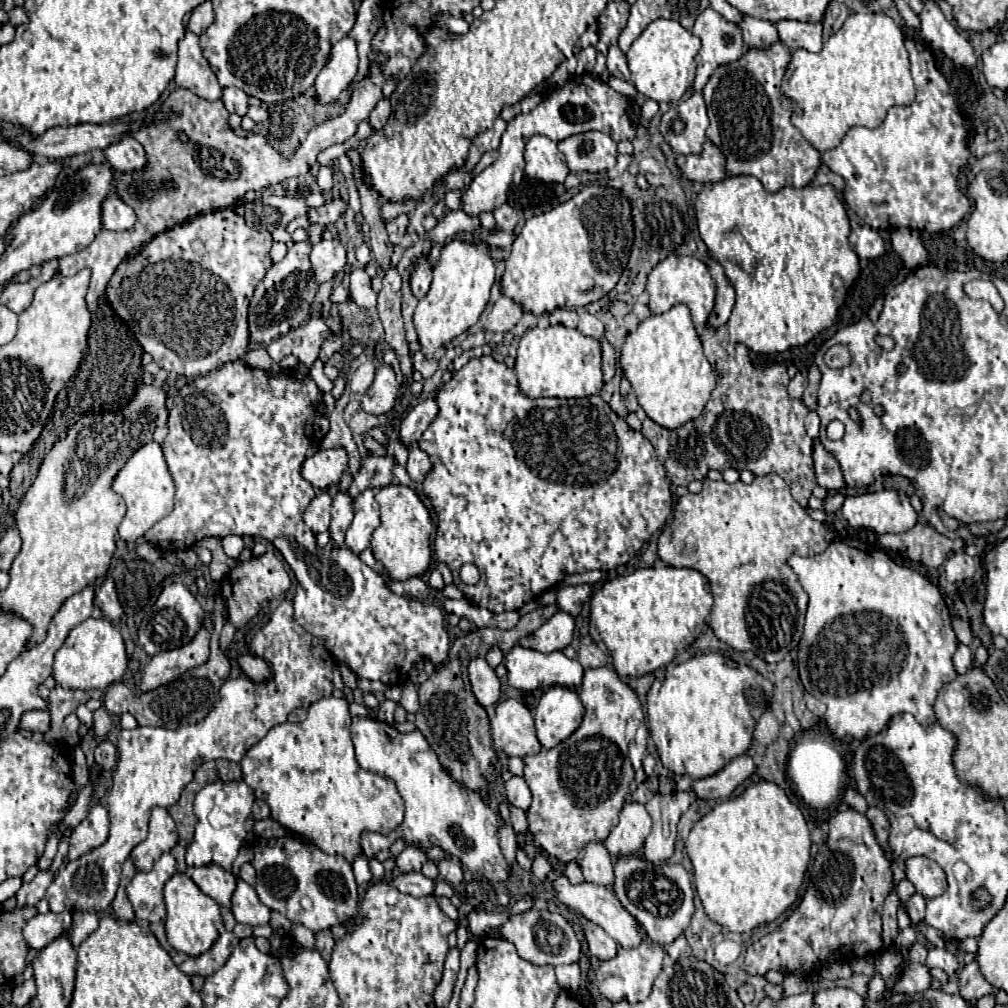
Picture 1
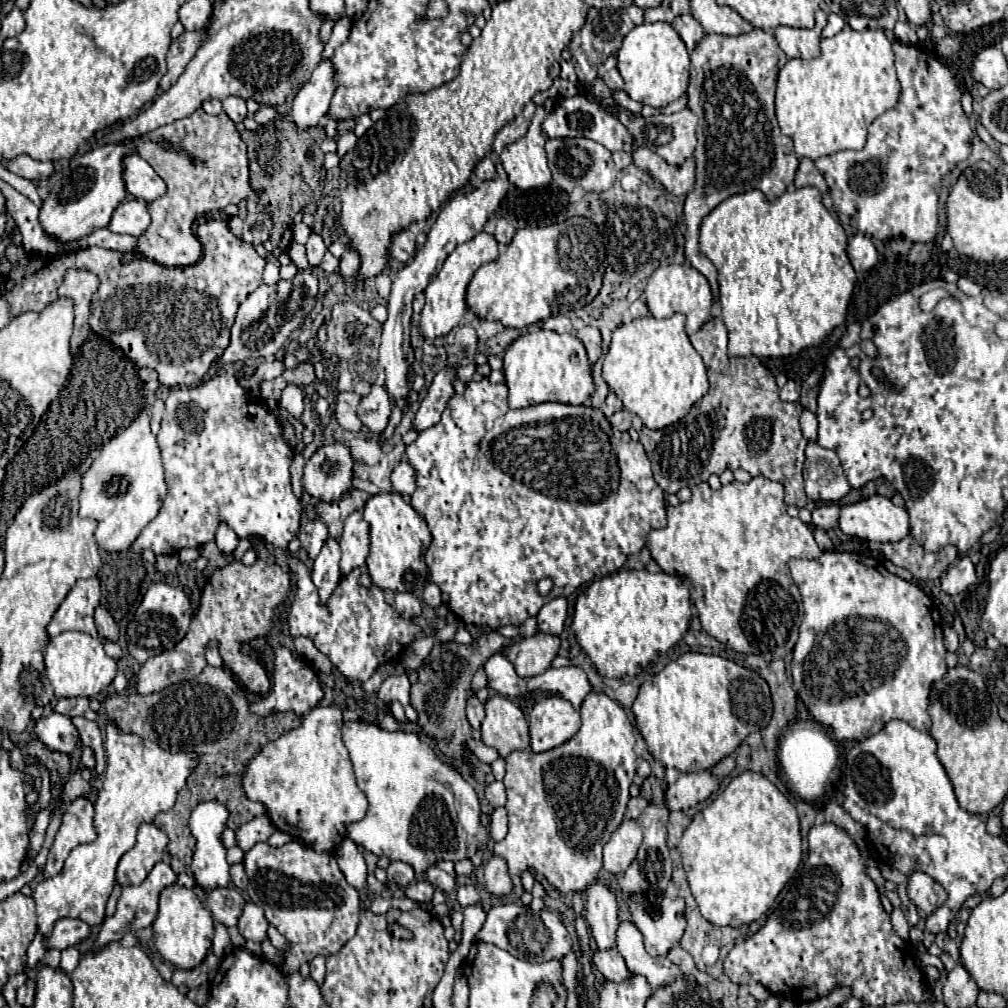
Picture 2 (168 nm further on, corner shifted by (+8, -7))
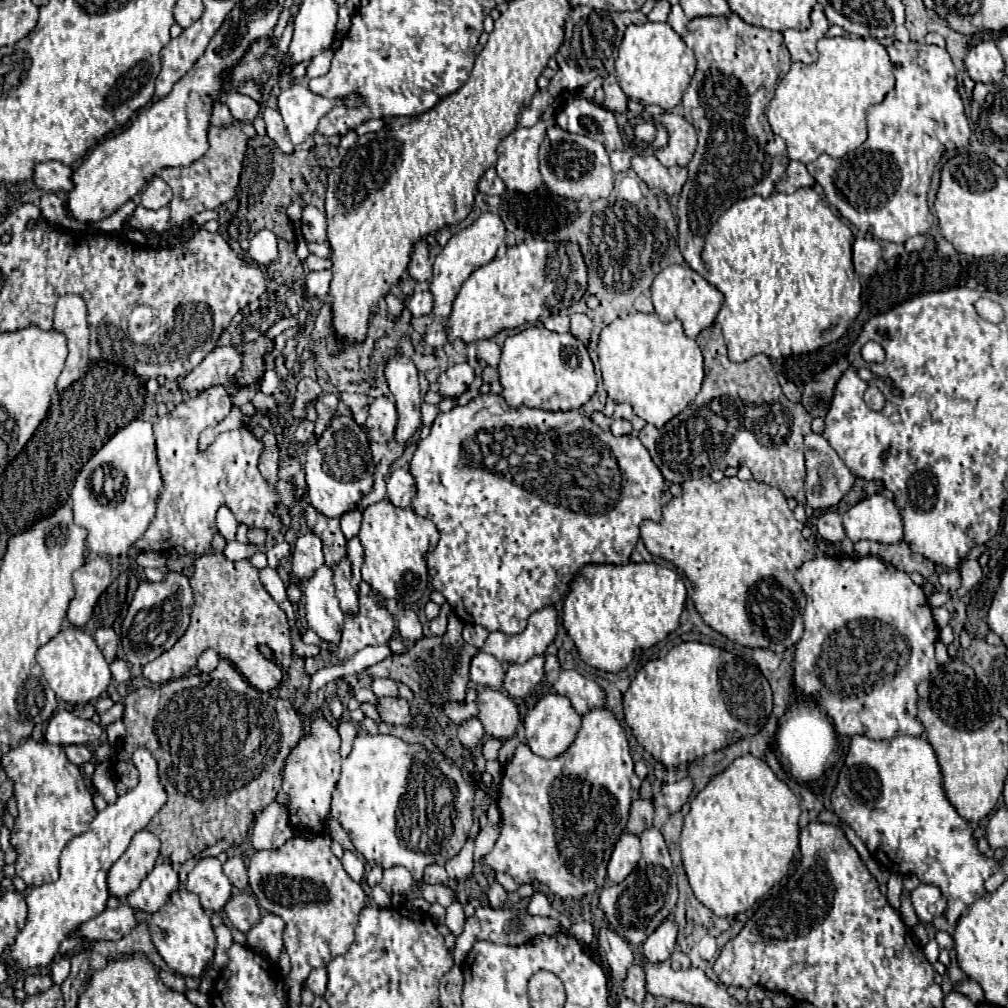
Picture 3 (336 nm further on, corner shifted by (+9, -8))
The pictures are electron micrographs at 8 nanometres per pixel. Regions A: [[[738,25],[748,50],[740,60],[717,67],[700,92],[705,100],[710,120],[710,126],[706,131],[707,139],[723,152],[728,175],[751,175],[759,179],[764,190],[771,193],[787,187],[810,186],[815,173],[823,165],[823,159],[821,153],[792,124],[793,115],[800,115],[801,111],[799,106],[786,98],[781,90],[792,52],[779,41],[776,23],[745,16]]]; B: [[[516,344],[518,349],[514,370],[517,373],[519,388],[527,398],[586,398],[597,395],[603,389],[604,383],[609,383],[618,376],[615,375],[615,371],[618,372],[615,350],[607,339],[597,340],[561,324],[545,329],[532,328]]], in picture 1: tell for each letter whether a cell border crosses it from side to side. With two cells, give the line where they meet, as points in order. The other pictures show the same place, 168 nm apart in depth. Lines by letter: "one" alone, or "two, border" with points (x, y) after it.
A: two, border (778, 41), (766, 49), (756, 49), (753, 47), (748, 49)
B: two, border (600, 340), (601, 370), (604, 382)

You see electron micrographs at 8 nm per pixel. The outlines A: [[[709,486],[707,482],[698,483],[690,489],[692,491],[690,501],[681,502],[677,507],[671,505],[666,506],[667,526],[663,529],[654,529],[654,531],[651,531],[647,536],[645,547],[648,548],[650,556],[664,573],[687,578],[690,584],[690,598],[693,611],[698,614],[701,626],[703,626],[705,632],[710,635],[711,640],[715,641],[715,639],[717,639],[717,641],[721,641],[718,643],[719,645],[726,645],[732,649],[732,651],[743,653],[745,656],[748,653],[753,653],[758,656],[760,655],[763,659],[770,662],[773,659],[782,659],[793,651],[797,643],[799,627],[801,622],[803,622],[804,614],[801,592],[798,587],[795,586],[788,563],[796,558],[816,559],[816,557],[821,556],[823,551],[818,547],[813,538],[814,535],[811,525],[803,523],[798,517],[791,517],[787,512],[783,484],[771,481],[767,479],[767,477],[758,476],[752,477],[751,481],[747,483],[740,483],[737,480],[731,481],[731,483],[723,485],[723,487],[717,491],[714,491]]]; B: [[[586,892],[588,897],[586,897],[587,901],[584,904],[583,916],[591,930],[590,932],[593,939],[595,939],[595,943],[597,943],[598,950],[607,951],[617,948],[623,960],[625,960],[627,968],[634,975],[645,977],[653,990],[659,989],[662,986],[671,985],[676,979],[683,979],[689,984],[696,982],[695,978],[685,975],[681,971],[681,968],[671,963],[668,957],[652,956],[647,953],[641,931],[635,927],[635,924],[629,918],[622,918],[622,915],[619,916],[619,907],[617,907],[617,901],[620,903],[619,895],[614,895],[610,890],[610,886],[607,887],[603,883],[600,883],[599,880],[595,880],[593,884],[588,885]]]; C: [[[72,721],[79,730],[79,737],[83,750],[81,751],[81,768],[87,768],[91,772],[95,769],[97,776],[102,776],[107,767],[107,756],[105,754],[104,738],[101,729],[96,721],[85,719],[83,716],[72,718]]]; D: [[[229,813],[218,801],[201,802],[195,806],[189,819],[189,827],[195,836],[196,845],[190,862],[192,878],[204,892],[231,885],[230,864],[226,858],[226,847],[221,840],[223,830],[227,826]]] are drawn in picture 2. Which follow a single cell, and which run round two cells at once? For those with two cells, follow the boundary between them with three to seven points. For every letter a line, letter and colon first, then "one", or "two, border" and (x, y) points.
A: one
B: two, border (622, 918), (616, 928), (616, 947)
C: two, border (85, 746), (88, 746), (93, 752), (95, 770)
D: one

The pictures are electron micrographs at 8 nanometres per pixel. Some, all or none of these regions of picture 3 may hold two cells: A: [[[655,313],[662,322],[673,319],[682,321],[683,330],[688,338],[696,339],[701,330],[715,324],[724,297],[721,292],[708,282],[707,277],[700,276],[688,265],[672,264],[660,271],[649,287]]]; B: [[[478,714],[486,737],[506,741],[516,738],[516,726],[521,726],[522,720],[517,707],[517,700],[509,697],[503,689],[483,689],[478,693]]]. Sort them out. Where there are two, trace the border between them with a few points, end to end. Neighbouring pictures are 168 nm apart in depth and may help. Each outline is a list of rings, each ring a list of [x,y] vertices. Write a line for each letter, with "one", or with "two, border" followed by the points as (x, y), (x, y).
A: one
B: one

